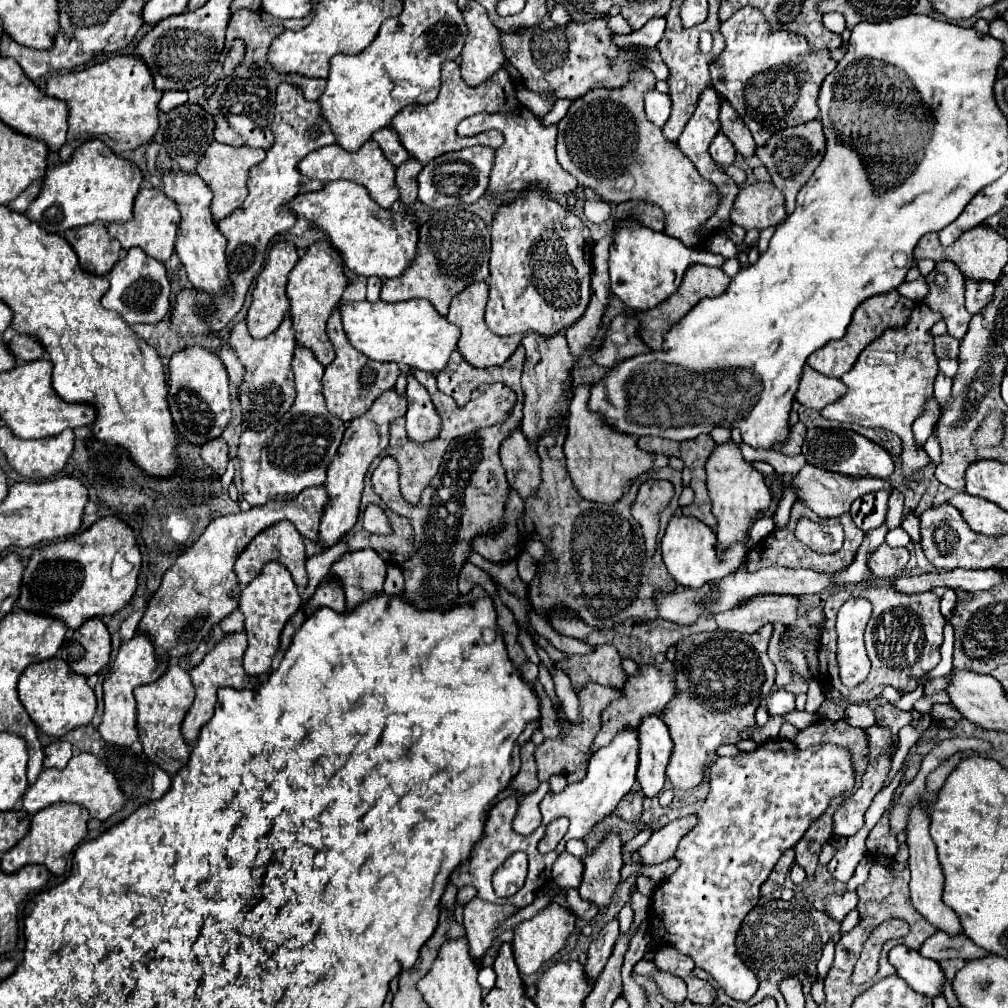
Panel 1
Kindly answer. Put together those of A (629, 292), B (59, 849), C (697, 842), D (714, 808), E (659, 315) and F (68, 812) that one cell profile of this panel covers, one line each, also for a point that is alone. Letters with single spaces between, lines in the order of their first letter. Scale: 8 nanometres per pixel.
A
B F
C D
E

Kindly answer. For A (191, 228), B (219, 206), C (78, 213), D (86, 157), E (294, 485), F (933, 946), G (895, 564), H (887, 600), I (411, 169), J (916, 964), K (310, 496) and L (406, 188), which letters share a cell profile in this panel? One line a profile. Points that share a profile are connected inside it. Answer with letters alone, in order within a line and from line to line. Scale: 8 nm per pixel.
A
B
C D
E
F
G
H
I L
J
K

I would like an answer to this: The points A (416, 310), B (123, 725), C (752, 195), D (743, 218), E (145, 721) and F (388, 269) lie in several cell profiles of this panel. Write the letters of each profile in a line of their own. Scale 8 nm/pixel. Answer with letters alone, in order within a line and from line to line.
A
B
C D
E
F

